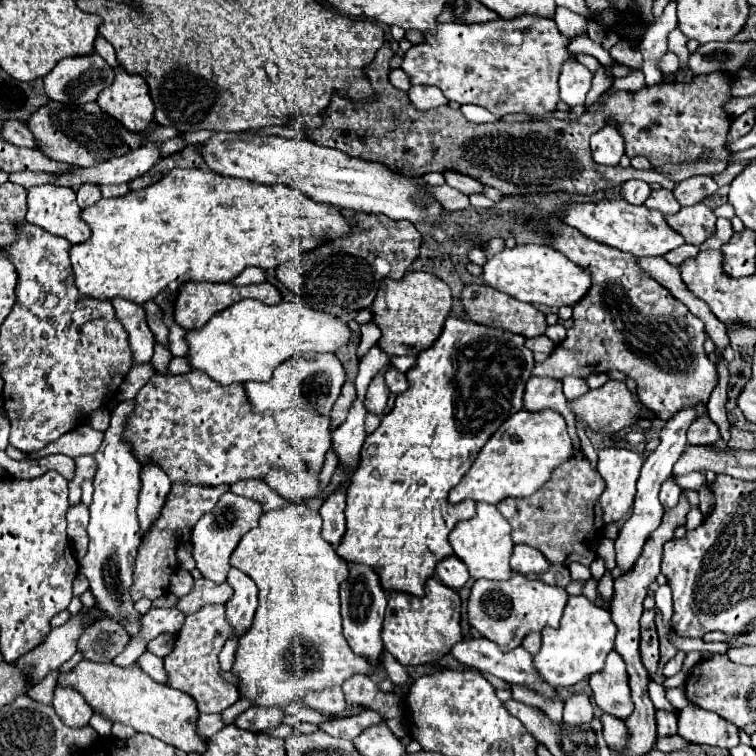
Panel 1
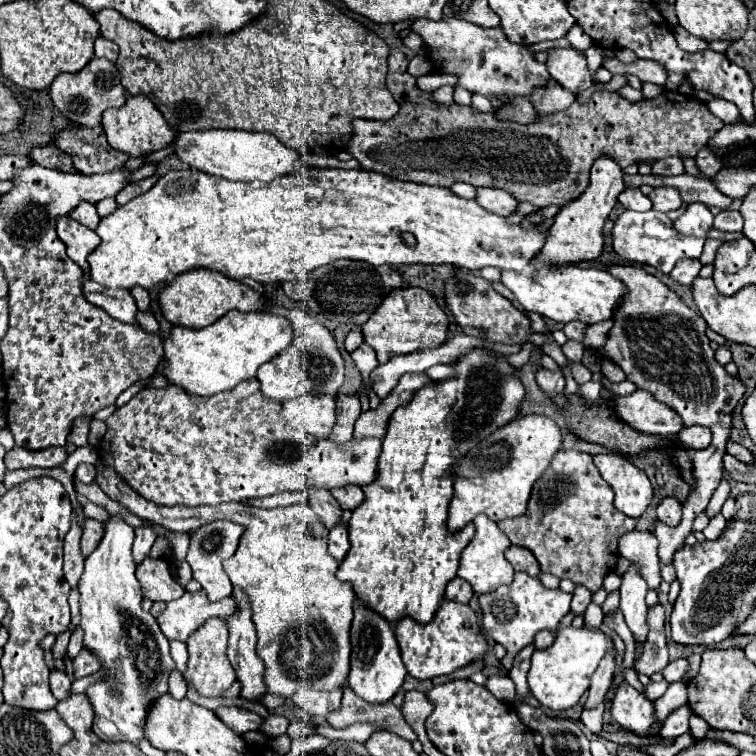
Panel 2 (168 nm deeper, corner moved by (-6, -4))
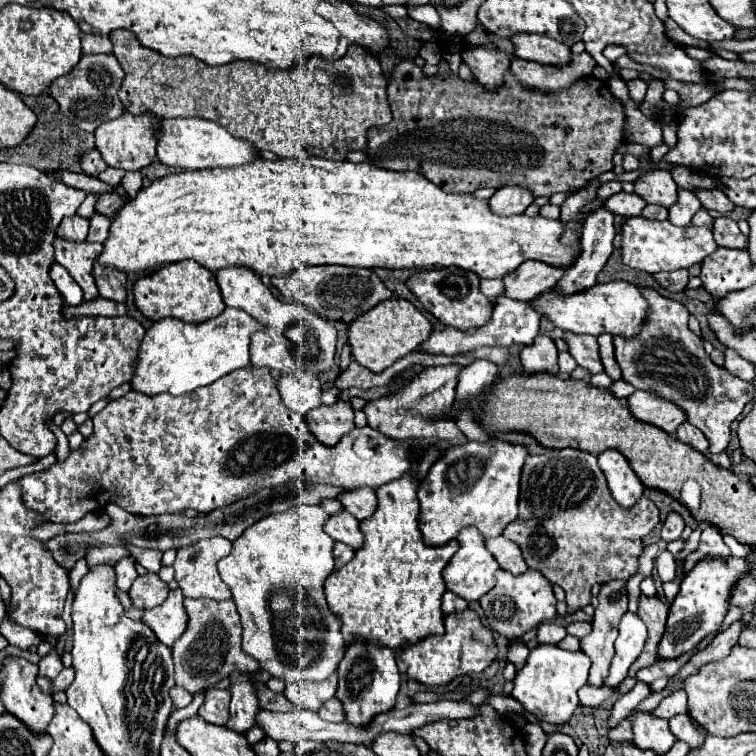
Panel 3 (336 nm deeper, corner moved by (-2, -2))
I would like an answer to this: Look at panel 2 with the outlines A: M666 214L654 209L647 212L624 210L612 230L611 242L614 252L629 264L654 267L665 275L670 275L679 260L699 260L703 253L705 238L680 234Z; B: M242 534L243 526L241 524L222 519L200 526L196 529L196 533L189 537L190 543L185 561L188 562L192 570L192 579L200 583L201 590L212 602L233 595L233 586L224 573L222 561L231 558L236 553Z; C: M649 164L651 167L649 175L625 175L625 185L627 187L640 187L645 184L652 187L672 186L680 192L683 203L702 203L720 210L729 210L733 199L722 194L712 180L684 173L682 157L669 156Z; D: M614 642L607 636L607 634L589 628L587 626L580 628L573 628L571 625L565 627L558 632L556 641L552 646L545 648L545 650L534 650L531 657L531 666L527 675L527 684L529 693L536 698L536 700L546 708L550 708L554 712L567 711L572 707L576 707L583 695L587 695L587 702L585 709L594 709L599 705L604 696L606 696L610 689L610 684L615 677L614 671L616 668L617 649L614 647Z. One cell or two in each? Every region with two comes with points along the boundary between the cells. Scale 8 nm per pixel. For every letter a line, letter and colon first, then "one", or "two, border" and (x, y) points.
A: one
B: one
C: two, border (683, 173), (668, 176), (649, 175)
D: two, border (613, 647), (598, 662), (589, 678), (586, 693)

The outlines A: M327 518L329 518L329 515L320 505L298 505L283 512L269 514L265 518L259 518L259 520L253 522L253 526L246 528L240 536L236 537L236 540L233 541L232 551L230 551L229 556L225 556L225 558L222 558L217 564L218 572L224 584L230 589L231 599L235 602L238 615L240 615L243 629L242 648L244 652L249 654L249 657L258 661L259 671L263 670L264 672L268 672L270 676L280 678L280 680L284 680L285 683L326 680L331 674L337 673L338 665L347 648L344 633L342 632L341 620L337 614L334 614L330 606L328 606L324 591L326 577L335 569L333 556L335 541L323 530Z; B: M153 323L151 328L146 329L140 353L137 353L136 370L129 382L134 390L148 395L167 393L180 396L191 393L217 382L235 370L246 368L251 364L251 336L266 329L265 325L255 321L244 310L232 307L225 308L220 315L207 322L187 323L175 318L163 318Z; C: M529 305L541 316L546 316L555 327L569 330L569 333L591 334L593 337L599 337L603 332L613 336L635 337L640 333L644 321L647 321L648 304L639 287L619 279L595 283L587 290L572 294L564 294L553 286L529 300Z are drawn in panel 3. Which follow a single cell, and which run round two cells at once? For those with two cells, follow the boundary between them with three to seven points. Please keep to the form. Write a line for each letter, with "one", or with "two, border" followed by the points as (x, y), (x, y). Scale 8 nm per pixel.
A: one
B: one
C: one

